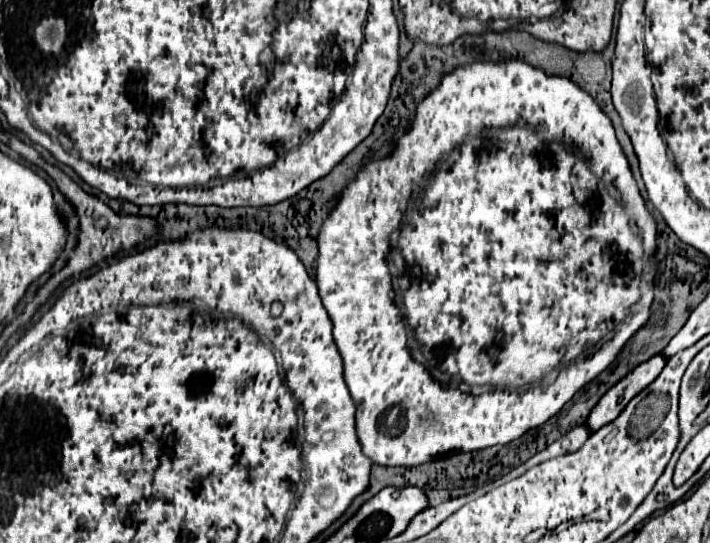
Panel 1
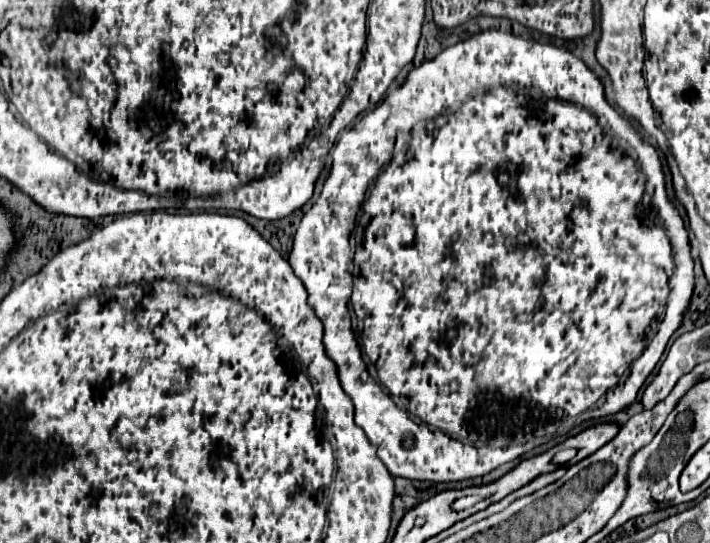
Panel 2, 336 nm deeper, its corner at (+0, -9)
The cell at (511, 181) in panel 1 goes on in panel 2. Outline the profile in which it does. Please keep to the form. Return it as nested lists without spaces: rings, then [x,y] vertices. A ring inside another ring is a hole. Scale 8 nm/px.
[[[492,29],[482,31],[482,33],[476,33],[476,35],[468,37],[466,41],[460,41],[460,43],[456,43],[456,45],[444,49],[440,55],[436,55],[436,59],[422,63],[418,69],[414,69],[414,71],[408,75],[406,83],[404,83],[400,89],[390,91],[390,93],[386,95],[386,99],[382,99],[372,111],[368,111],[362,119],[358,119],[358,121],[352,125],[352,129],[344,131],[344,133],[338,137],[338,141],[336,141],[336,145],[334,145],[334,149],[332,149],[332,171],[330,171],[330,175],[328,175],[328,179],[326,179],[326,183],[324,183],[324,189],[322,189],[322,193],[320,193],[320,199],[314,203],[314,207],[312,207],[310,211],[304,213],[304,217],[302,217],[302,221],[300,221],[300,227],[298,227],[296,235],[294,235],[294,249],[292,249],[292,253],[290,253],[290,265],[292,265],[294,273],[302,279],[302,283],[304,283],[304,287],[306,287],[306,291],[308,291],[308,305],[314,309],[316,317],[318,317],[318,319],[322,321],[322,325],[324,325],[324,347],[326,347],[328,357],[330,357],[330,359],[336,363],[336,367],[338,367],[338,377],[340,377],[340,383],[342,383],[344,393],[346,393],[346,395],[352,399],[352,403],[354,403],[354,421],[356,421],[356,425],[362,427],[362,431],[366,433],[366,437],[370,439],[370,443],[376,445],[380,461],[386,465],[386,469],[388,469],[394,477],[406,477],[406,479],[414,479],[414,481],[436,481],[436,483],[440,483],[440,481],[460,481],[460,479],[472,479],[472,477],[486,475],[486,473],[490,473],[492,469],[496,469],[498,465],[518,459],[518,457],[524,455],[526,451],[532,451],[534,447],[538,447],[538,445],[542,445],[542,443],[554,439],[556,435],[566,435],[574,425],[578,425],[578,423],[582,423],[582,421],[586,421],[586,419],[604,417],[604,415],[622,411],[626,405],[630,405],[630,403],[636,399],[638,389],[642,387],[642,383],[646,381],[646,377],[650,375],[650,371],[654,369],[654,365],[659,362],[666,349],[668,339],[672,337],[672,333],[676,331],[676,327],[682,323],[682,315],[684,315],[684,309],[686,309],[688,303],[690,303],[690,295],[692,295],[692,287],[694,287],[694,261],[692,261],[692,255],[690,255],[688,231],[686,231],[684,227],[684,222],[676,210],[674,202],[669,200],[667,195],[665,177],[664,173],[662,173],[662,165],[660,165],[660,159],[658,159],[656,149],[654,149],[652,145],[648,145],[646,141],[642,141],[640,135],[638,135],[638,133],[636,133],[636,131],[634,131],[634,129],[632,129],[632,127],[630,127],[608,103],[606,103],[606,99],[604,99],[604,87],[602,87],[600,79],[598,79],[580,59],[576,59],[570,51],[560,49],[560,47],[556,47],[556,45],[550,42],[541,42],[532,38],[526,38],[522,35],[492,31]],[[498,85],[516,85],[516,87],[498,87]],[[494,87],[498,87],[498,89],[494,89]],[[522,87],[538,87],[538,89],[522,89]],[[490,89],[492,89],[492,91],[490,91]],[[540,89],[542,89],[548,97],[546,97]],[[474,93],[482,93],[482,95],[472,97]],[[468,97],[470,97],[470,99],[468,99]],[[550,97],[556,97],[556,99],[550,99]],[[560,99],[564,99],[564,101],[560,101]],[[462,101],[464,101],[464,103],[462,103]],[[458,105],[460,105],[460,107],[458,107]],[[444,107],[458,107],[458,109],[448,109],[446,113],[442,113]],[[438,113],[440,113],[440,115],[438,115]],[[436,115],[438,115],[438,117],[436,117]],[[432,117],[434,117],[434,119],[432,119]],[[428,119],[430,119],[430,121],[428,121]],[[418,121],[422,121],[422,123],[418,123]],[[414,125],[416,125],[416,127],[414,127]],[[410,127],[414,127],[412,131],[408,131],[408,135],[412,135],[410,141],[406,143],[406,147],[400,147],[400,149],[394,151],[394,137],[396,137],[398,129],[410,129]],[[392,151],[394,151],[394,157],[392,157],[392,161],[390,161],[390,153],[392,153]],[[520,151],[522,151],[522,157],[516,157],[516,153],[520,153]],[[566,157],[568,157],[568,163],[566,163]],[[654,159],[656,159],[656,161],[654,161]],[[386,161],[390,161],[390,163],[386,165]],[[542,161],[544,161],[544,163],[542,163]],[[554,161],[556,161],[556,163],[554,163]],[[524,163],[526,163],[528,167],[526,167],[526,171],[520,171],[520,168],[524,169]],[[382,165],[386,165],[386,167],[384,167],[384,171],[378,175],[378,169],[382,169]],[[454,171],[458,171],[458,173],[454,173]],[[520,173],[522,173],[522,175],[520,175]],[[524,173],[528,173],[528,175],[524,175]],[[374,177],[378,177],[378,181],[374,183],[374,187],[370,187],[370,181],[374,181]],[[518,177],[522,177],[522,179],[518,179]],[[524,177],[526,177],[526,179],[524,179]],[[514,179],[518,179],[518,183],[522,183],[522,185],[518,185],[518,189],[514,189]],[[368,187],[370,187],[370,193],[368,193],[368,199],[366,199],[366,189],[368,189]],[[526,187],[528,187],[528,191],[526,191]],[[364,199],[366,199],[366,201],[364,201]],[[526,199],[530,199],[530,201],[534,199],[536,203],[534,203],[534,207],[532,207],[534,211],[530,211],[528,217],[522,217],[522,213],[526,213]],[[362,201],[364,201],[364,205],[362,205]],[[438,205],[440,205],[440,207],[438,207]],[[442,205],[446,205],[446,207],[442,207]],[[360,207],[362,207],[362,213],[360,213],[358,225],[356,225],[356,219],[354,219],[354,217],[358,215],[358,209],[360,209]],[[656,210],[658,211],[657,213]],[[474,213],[476,213],[476,215],[474,215]],[[480,213],[482,213],[482,215],[480,215]],[[466,215],[468,215],[468,217],[466,217]],[[486,215],[488,215],[488,217],[486,217]],[[662,221],[663,225],[665,225],[666,233],[664,233],[664,229],[662,229]],[[354,225],[356,225],[356,229],[354,229]],[[352,231],[354,231],[354,239],[356,239],[356,253],[354,253],[353,246],[350,245]],[[666,235],[670,237],[670,241],[672,241],[672,245],[674,245],[674,259],[672,259],[672,245],[670,245],[670,241],[668,241]],[[454,241],[456,241],[456,243],[454,243]],[[352,259],[354,259],[354,263],[352,263]],[[674,261],[676,261],[676,267],[674,267]],[[352,265],[354,265],[354,267],[352,267]],[[672,267],[674,267],[674,273],[672,273]],[[352,269],[354,269],[352,307],[354,307],[354,313],[356,313],[356,317],[358,317],[358,331],[362,333],[360,344],[355,330],[352,329],[352,317],[350,317],[350,307],[348,307],[348,305],[350,305]],[[670,273],[672,273],[672,277],[670,277]],[[454,277],[458,277],[458,281],[462,281],[462,285],[464,285],[464,287],[462,287],[462,291],[466,293],[464,299],[458,299],[458,297],[454,297],[454,293],[450,293],[450,289],[454,289]],[[668,277],[670,277],[670,289],[668,289]],[[688,287],[690,287],[690,291],[688,291]],[[668,291],[670,291],[670,297],[668,297]],[[442,297],[444,297],[444,299],[442,299]],[[666,297],[668,297],[668,301],[666,301]],[[664,305],[666,305],[666,309],[664,309]],[[662,311],[664,311],[664,313],[662,313]],[[414,313],[416,313],[416,315],[414,315]],[[660,315],[662,315],[662,321],[660,321]],[[658,323],[660,323],[660,325],[658,325]],[[438,327],[440,327],[440,329],[438,329]],[[442,331],[444,331],[444,333],[442,333]],[[654,333],[656,333],[656,335],[654,335]],[[420,339],[422,339],[422,341],[420,341]],[[420,343],[430,345],[430,349],[426,349],[424,345],[420,347]],[[360,345],[362,345],[366,357],[372,361],[372,373],[374,373],[376,379],[370,375],[370,371],[368,371],[368,367],[366,367],[366,363],[364,363],[364,359],[362,359]],[[450,359],[454,359],[454,373],[450,373]],[[442,363],[444,363],[444,369],[442,369]],[[446,365],[448,365],[448,371],[446,371]],[[430,371],[432,371],[432,373],[430,373]],[[376,381],[380,381],[380,385],[382,385],[388,393],[386,393],[382,387],[376,387]],[[612,389],[616,389],[616,395],[608,395],[608,391],[612,391]],[[448,395],[450,395],[450,397],[448,397]],[[392,397],[398,401],[400,407],[406,407],[406,409],[396,407],[396,403],[394,403]],[[528,397],[530,397],[530,399],[528,399]],[[600,399],[602,399],[602,401],[600,401]],[[412,413],[418,415],[418,419],[414,419]],[[578,415],[582,415],[582,417],[578,417]],[[426,423],[428,423],[428,425],[426,425]],[[430,425],[436,427],[436,429],[432,429]],[[438,429],[440,429],[440,431],[438,431]],[[444,431],[446,431],[446,433],[444,433]],[[450,435],[452,435],[452,437],[450,437]],[[458,439],[460,439],[460,441],[458,441]],[[462,441],[464,441],[464,443],[462,443]]]

